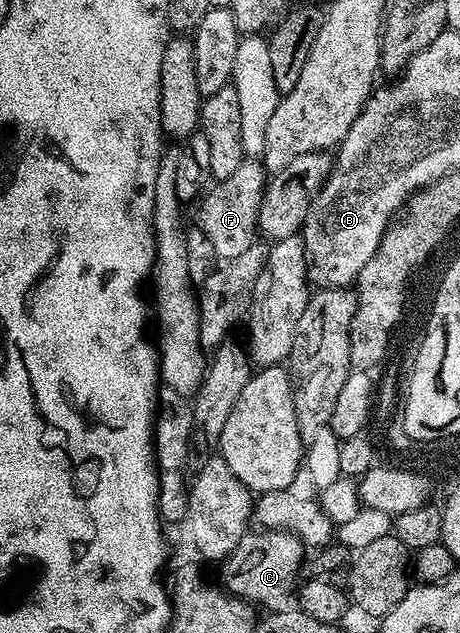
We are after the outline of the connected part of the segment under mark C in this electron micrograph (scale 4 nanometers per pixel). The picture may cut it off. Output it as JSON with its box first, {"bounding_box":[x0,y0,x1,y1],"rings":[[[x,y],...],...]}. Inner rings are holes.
{"bounding_box":[222,528,304,613],"rings":[[[264,528],[257,532],[244,534],[236,549],[222,562],[222,588],[267,613],[296,608],[299,564],[303,561],[304,544],[295,534],[283,529]]]}

